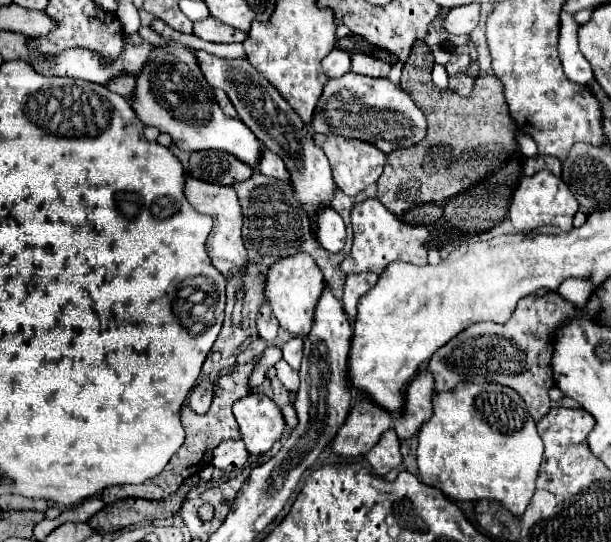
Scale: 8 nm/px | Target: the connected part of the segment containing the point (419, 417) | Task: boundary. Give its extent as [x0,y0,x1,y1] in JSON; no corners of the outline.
[394,370,434,438]

